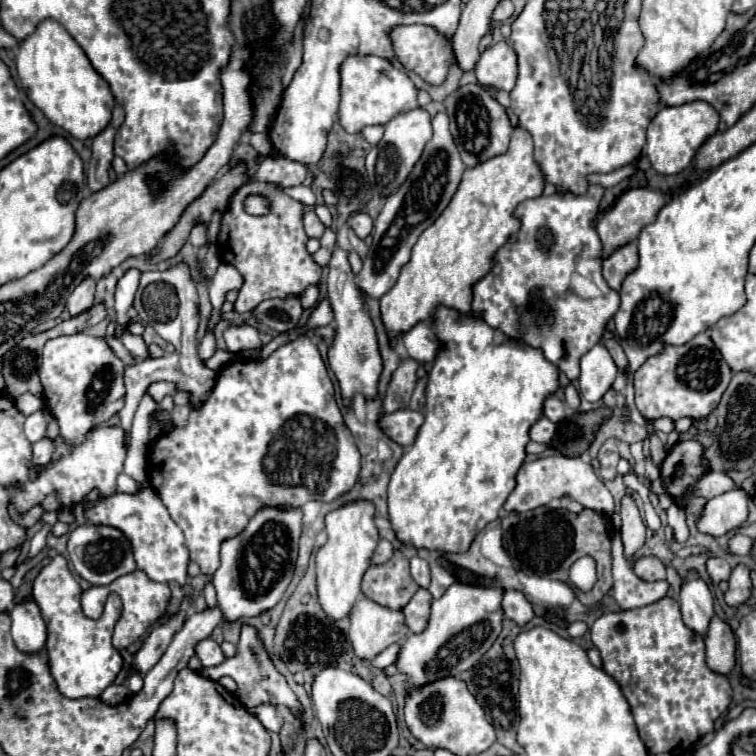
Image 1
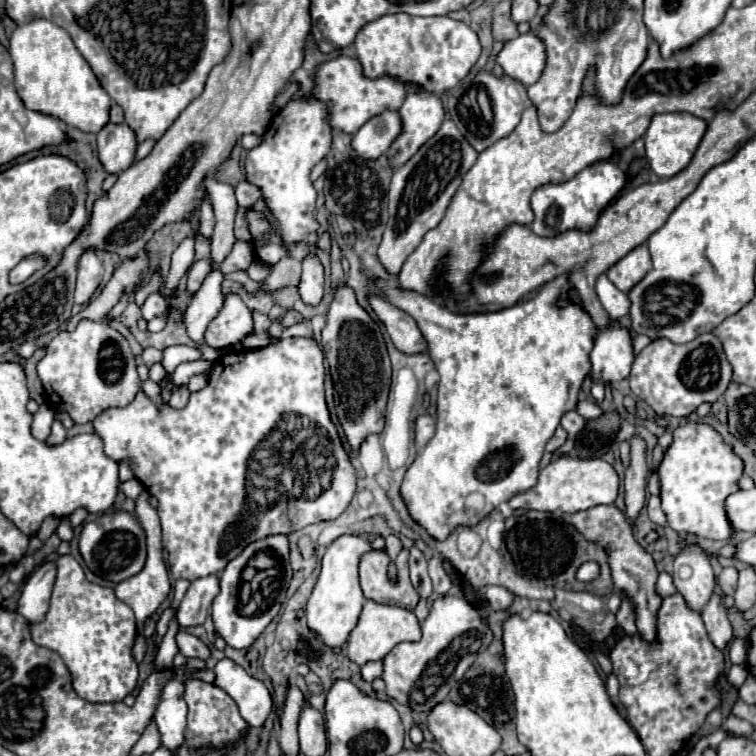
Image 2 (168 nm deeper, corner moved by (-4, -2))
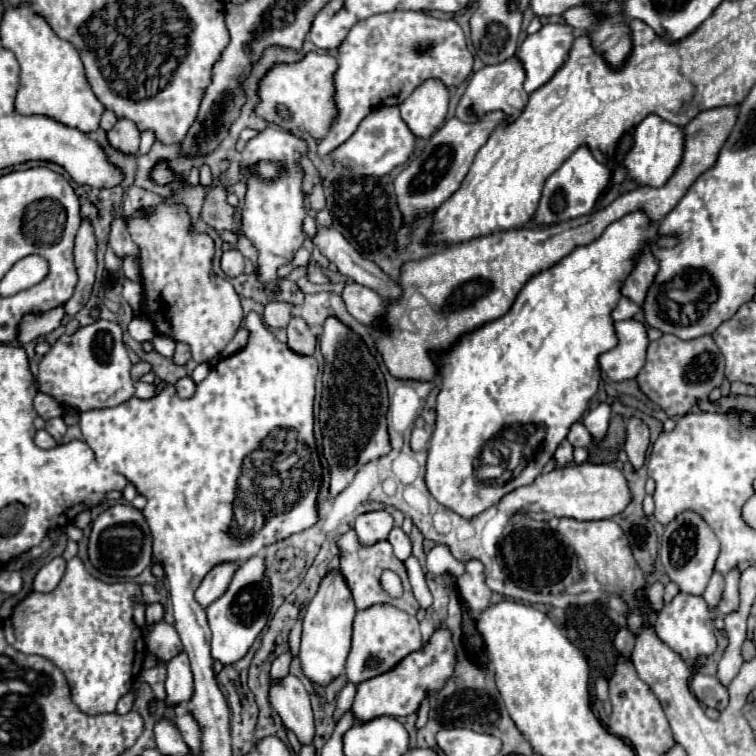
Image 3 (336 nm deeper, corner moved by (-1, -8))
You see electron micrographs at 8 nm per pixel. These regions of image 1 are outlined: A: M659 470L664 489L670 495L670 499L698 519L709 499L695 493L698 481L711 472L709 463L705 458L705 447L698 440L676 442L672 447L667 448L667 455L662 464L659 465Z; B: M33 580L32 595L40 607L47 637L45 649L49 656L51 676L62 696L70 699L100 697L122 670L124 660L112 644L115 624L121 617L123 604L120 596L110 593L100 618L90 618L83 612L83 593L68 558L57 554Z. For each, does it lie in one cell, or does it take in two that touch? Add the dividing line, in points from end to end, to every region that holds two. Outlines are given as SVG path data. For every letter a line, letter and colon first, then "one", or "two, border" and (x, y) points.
A: one
B: one

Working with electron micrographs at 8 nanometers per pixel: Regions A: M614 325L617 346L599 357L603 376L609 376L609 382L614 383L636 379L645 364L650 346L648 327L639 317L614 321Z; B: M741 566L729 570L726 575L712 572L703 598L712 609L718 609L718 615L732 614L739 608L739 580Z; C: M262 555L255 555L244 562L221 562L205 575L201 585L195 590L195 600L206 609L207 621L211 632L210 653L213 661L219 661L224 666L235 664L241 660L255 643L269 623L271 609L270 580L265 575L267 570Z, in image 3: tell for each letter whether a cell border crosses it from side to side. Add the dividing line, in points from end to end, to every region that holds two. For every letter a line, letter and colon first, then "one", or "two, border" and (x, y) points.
A: one
B: two, border (724, 575), (723, 591), (718, 601), (718, 608)
C: two, border (240, 563), (225, 591), (205, 608)

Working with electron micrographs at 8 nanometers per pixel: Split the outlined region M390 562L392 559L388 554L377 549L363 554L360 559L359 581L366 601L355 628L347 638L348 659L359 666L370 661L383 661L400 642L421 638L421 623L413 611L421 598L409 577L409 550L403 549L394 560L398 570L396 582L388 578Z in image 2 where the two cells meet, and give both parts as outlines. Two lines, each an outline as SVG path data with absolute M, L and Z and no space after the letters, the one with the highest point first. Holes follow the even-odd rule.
M374 549L363 554L359 565L359 581L366 600L378 604L415 610L420 595L409 577L409 550L403 549L394 560L398 570L396 582L388 578L392 559L384 550Z
M366 600L359 620L347 638L348 659L359 666L364 666L370 661L383 661L400 642L418 641L420 638L421 623L414 611Z

